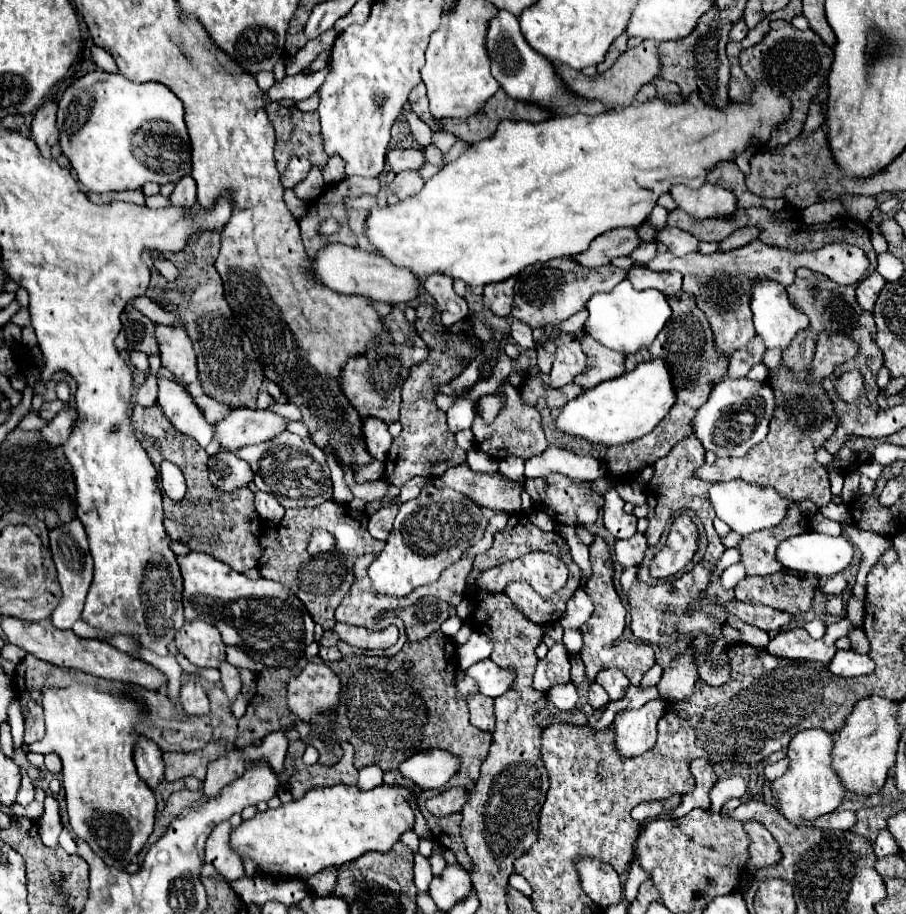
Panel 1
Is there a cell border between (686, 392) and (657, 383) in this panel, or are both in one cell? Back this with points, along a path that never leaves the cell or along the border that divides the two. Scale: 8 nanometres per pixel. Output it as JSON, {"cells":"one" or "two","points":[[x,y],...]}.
{"cells":"two","points":[[671,408],[675,404],[676,395],[675,392],[672,390],[672,383],[668,372],[668,366]]}

